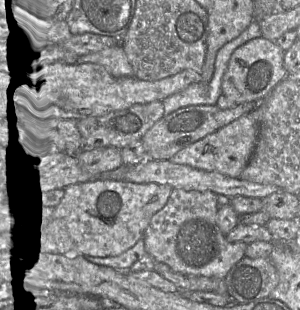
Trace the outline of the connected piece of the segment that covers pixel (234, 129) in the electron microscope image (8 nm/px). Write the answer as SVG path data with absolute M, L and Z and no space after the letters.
M262 106L211 133L197 142L183 148L170 161L180 165L188 165L196 169L214 171L230 177L240 177L248 164L258 138L259 122L262 117Z

